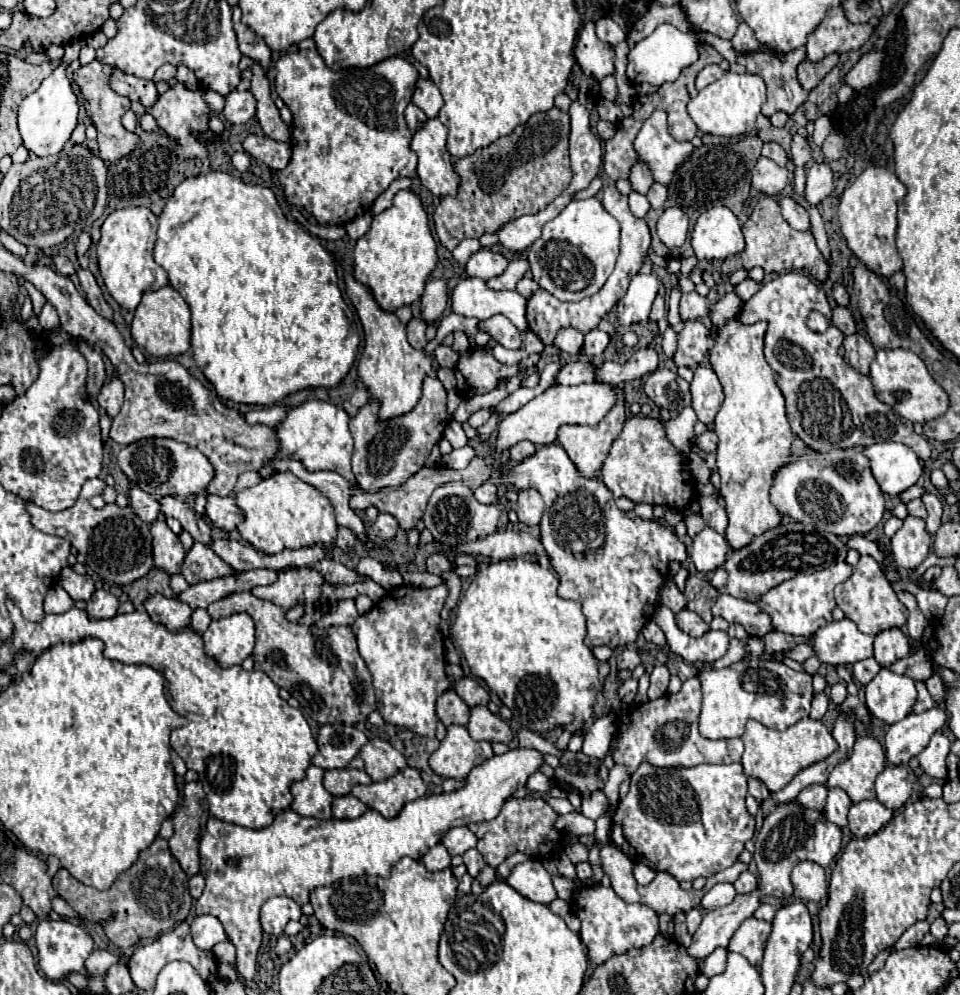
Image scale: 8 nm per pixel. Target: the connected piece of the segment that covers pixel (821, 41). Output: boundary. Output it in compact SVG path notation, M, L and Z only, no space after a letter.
M841 8L827 10L825 20L815 28L815 32L809 34L809 40L805 44L807 48L807 60L819 62L825 56L837 52L851 52L859 50L871 36L873 26L855 26L847 22Z

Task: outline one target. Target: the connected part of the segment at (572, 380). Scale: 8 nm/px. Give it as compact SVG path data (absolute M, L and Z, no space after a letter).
M577 360L577 362L569 362L561 368L561 372L557 374L559 384L581 384L581 382L593 382L595 380L595 364L591 360Z

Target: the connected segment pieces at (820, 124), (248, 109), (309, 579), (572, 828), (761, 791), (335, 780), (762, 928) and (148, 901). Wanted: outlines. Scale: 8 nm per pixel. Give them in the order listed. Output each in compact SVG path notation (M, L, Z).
M819 116L817 120L815 120L815 132L813 132L813 142L817 144L817 146L821 146L823 144L823 140L831 134L831 130L833 130L833 124L831 124L831 118L829 116Z
M233 90L225 98L223 116L231 124L245 124L249 118L255 116L255 96L249 90L245 90L245 92Z
M297 568L285 574L279 574L277 582L271 586L257 586L251 590L253 596L261 600L271 600L283 610L291 608L295 602L317 602L321 594L323 576L311 568Z
M569 812L557 818L555 828L561 830L565 836L583 836L595 832L595 820L585 818L581 812Z
M751 778L751 780L749 780L749 794L751 794L759 804L771 796L769 790L767 790L767 786L765 786L761 780L757 780L757 778Z
M345 768L343 770L327 770L325 772L325 790L329 790L333 796L345 796L349 794L355 784L353 782L353 770Z
M747 918L739 926L739 930L731 936L729 950L739 952L753 966L757 966L763 960L763 950L765 950L765 942L767 942L769 934L771 934L771 922L757 920L757 918Z
M157 838L147 850L139 852L137 862L125 870L107 892L99 892L77 882L65 868L53 876L53 888L83 920L103 922L109 912L115 912L115 920L103 924L103 930L107 938L119 948L131 948L141 944L141 940L157 938L161 932L167 932L183 922L191 910L187 874L181 870L167 846L167 840L163 838Z

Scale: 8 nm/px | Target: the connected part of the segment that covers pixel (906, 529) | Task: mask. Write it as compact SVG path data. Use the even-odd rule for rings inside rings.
M907 516L903 526L891 538L891 554L899 568L915 570L931 552L933 538L925 528L925 520Z

